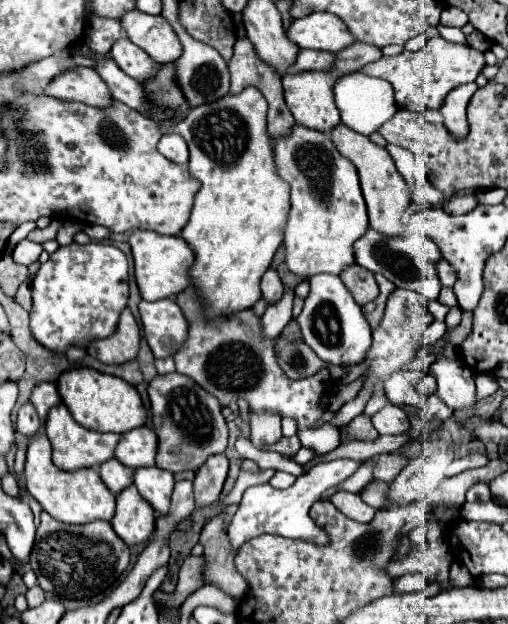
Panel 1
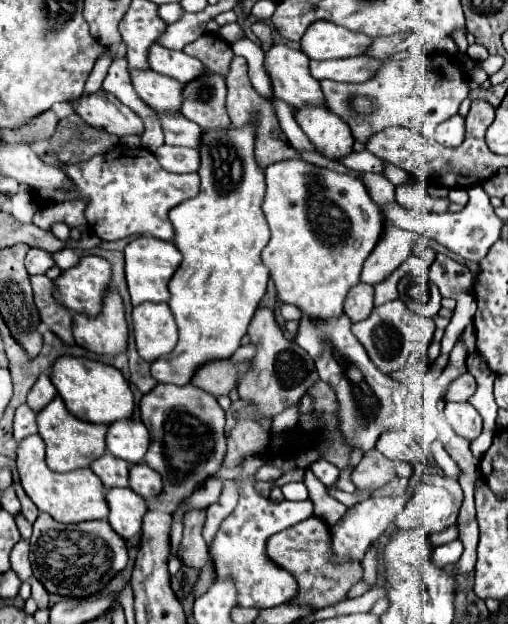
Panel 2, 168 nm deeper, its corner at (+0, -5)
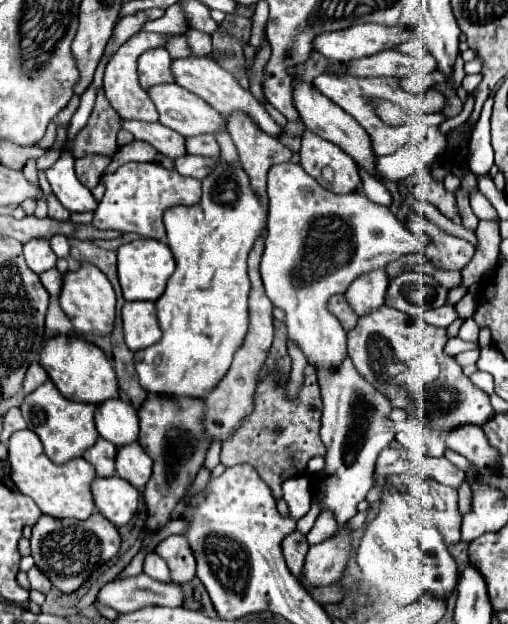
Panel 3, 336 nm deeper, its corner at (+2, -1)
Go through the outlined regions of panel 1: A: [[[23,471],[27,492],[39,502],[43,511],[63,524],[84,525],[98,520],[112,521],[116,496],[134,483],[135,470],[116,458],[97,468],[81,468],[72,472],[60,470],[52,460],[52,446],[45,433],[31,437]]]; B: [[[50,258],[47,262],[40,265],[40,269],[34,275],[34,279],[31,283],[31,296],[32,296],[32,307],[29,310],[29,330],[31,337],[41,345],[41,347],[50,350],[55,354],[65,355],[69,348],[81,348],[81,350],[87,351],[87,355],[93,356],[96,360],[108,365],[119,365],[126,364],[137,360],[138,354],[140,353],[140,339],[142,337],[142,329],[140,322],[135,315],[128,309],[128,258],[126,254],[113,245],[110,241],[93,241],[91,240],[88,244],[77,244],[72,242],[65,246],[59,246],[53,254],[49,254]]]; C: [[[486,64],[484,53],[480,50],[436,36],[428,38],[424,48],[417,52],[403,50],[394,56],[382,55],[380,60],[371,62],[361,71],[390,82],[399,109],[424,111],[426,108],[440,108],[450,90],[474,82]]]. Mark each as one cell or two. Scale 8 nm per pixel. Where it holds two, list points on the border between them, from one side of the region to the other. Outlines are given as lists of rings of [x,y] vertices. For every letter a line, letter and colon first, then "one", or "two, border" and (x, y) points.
A: two, border (97, 468), (101, 480), (114, 494)
B: two, border (127, 306), (119, 316), (115, 331), (109, 337), (92, 341), (87, 346), (87, 350)
C: one

